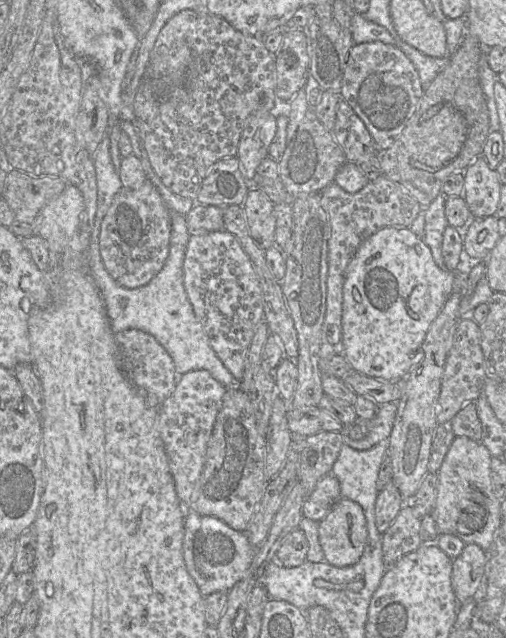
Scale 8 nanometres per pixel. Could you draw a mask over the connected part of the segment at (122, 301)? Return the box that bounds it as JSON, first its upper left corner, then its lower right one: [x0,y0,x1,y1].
[87,211,236,387]

